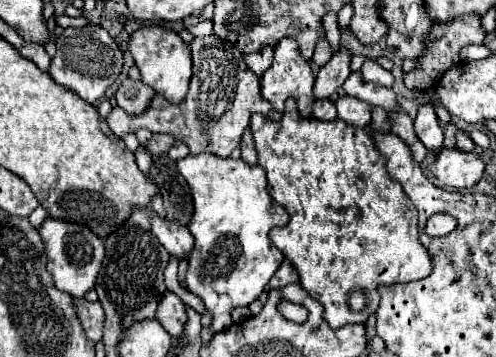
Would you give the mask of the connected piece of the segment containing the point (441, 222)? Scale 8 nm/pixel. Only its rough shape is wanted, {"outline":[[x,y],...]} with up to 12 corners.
{"outline":[[438,213],[428,219],[426,233],[446,235],[456,227],[454,217]]}

